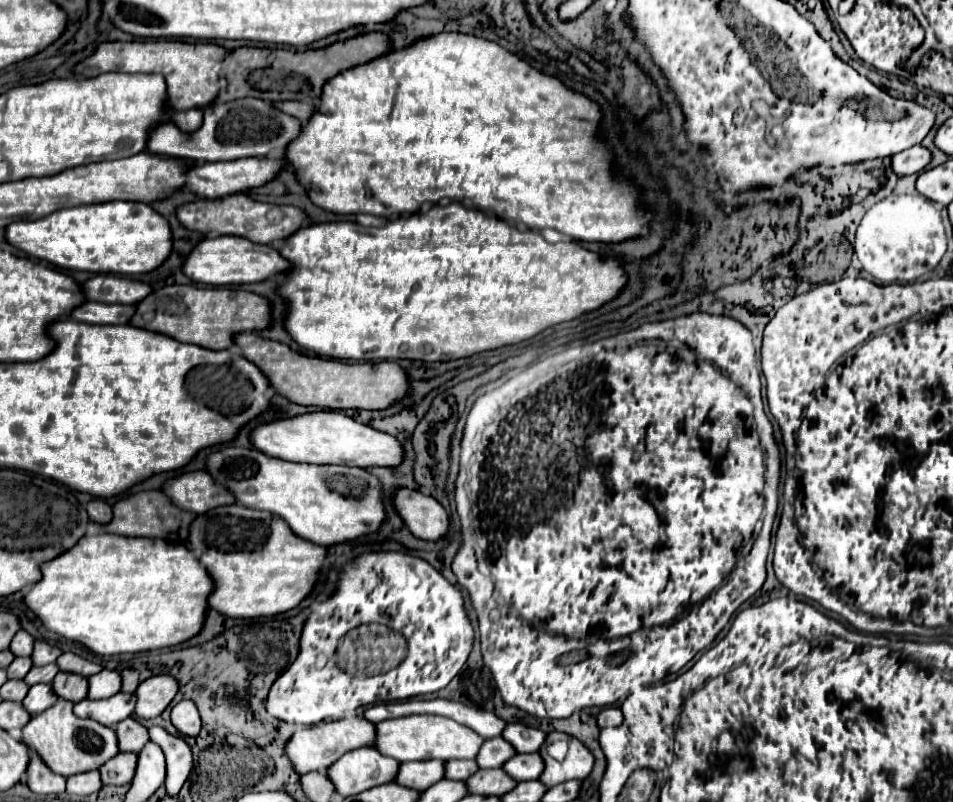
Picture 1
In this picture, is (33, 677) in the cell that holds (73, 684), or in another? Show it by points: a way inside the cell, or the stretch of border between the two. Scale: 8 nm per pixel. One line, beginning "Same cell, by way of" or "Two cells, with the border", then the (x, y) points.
Two cells, with the border (51, 683), (52, 680), (60, 673), (60, 671)

